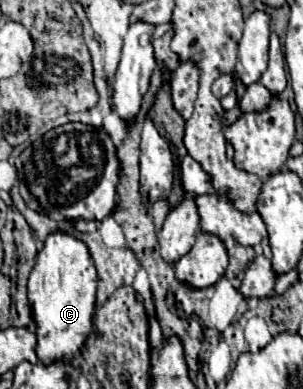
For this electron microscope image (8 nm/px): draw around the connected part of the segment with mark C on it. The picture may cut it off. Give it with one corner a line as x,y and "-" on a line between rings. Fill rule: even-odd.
63,229
51,231
43,243
43,249
35,257
27,283
27,297
37,327
37,357
41,363
57,359
71,361
75,351
83,347
93,325
95,291
97,271
87,245

